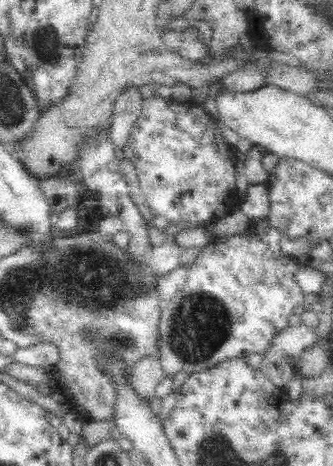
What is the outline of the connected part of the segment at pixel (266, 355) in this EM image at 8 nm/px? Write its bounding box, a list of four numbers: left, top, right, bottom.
[257,323,316,389]

